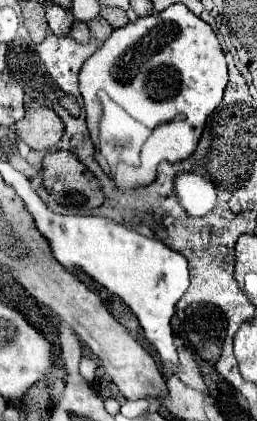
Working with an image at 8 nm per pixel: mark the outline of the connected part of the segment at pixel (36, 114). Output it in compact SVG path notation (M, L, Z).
M40 103L28 105L24 119L16 123L16 129L20 139L34 151L54 149L64 135L62 119L54 113L54 109Z

